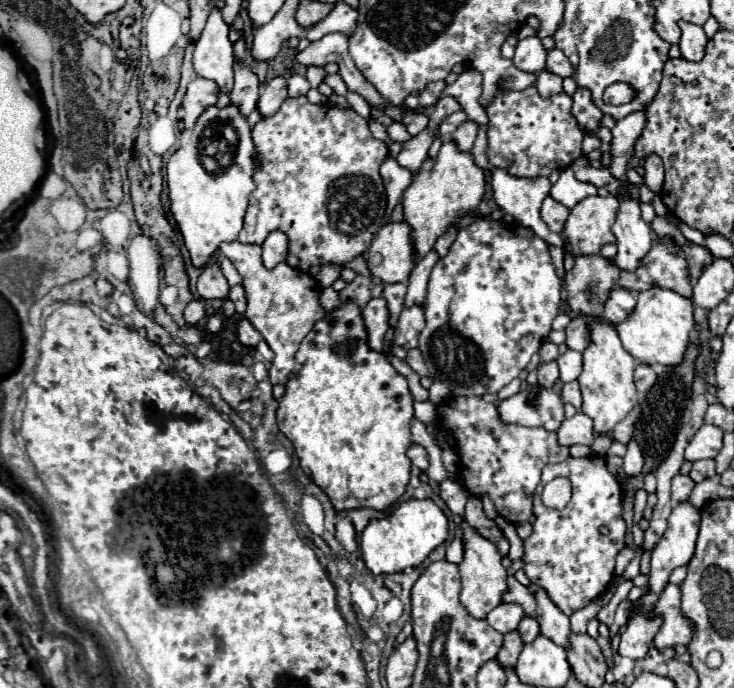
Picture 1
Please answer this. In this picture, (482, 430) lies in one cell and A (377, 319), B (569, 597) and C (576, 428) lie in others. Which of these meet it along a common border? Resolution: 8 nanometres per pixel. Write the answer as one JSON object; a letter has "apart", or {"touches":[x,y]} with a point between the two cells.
{"A":"apart","B":{"touches":[540,480]},"C":{"touches":[557,441]}}

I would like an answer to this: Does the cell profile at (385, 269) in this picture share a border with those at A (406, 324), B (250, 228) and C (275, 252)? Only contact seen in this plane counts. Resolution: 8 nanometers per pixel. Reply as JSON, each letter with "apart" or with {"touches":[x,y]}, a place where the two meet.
{"A":"apart","B":{"touches":[373,237]},"C":"apart"}

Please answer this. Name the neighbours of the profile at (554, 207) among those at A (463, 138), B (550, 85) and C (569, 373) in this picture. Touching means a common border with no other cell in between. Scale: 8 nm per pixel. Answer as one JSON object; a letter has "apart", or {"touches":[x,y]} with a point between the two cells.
{"A":"apart","B":"apart","C":"apart"}

